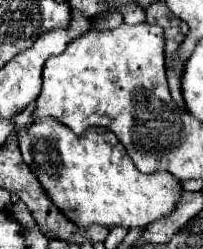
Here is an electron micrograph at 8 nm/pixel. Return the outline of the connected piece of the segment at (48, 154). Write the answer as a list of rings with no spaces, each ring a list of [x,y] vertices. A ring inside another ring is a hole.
[[[38,118],[18,130],[18,142],[24,162],[44,186],[60,212],[80,228],[100,224],[112,226],[148,226],[170,214],[180,200],[180,180],[168,172],[144,174],[136,168],[126,148],[108,128],[92,126],[84,136],[72,134],[56,118]]]

